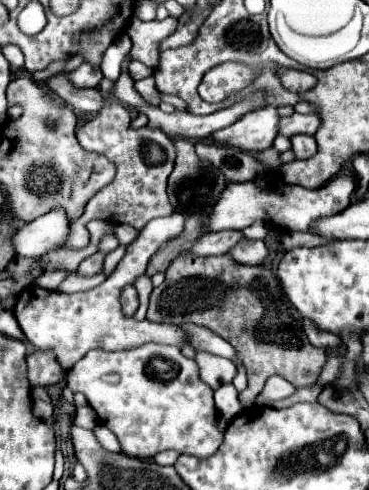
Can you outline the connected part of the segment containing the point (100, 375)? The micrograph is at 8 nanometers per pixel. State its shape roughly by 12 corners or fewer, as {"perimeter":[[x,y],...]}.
{"perimeter":[[171,345],[67,371],[129,457],[207,459],[213,389]]}

